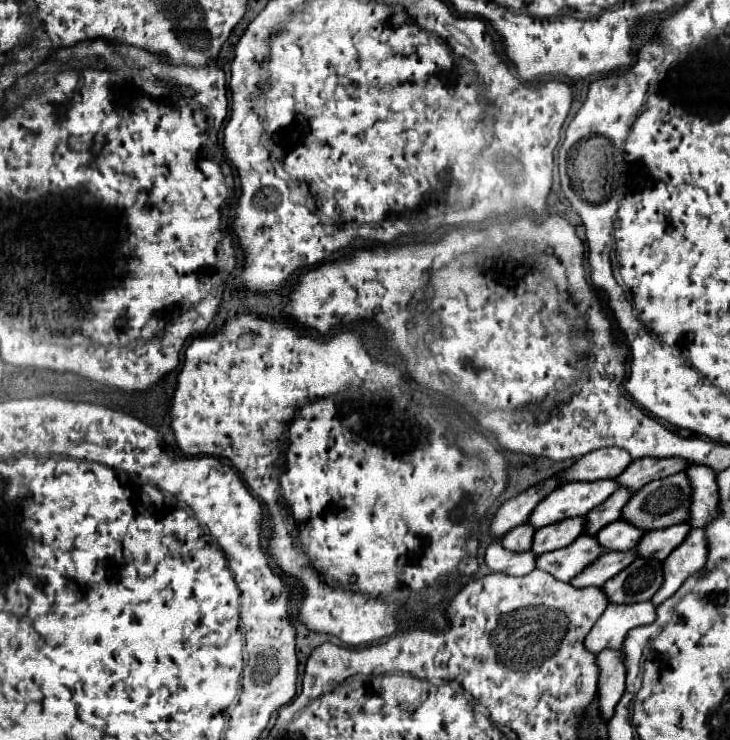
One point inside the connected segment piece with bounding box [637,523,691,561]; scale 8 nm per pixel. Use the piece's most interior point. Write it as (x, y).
(657, 545)

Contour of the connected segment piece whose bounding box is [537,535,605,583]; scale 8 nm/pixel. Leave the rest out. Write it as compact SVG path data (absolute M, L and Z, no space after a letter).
M581 535L567 549L539 555L537 569L543 569L555 579L569 583L573 577L577 577L577 573L581 573L581 569L593 565L593 561L597 561L603 553L605 549L597 543L597 537Z

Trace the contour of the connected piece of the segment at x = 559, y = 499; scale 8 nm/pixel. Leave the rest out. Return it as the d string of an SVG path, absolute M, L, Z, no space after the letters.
M601 479L593 483L565 483L561 489L557 489L557 493L551 493L537 505L529 517L529 523L539 529L565 517L585 517L617 489L619 483L613 479Z

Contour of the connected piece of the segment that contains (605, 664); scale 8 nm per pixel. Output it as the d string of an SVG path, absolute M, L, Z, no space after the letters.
M605 649L597 655L599 663L599 703L605 719L611 719L613 709L625 693L625 657L621 651Z

